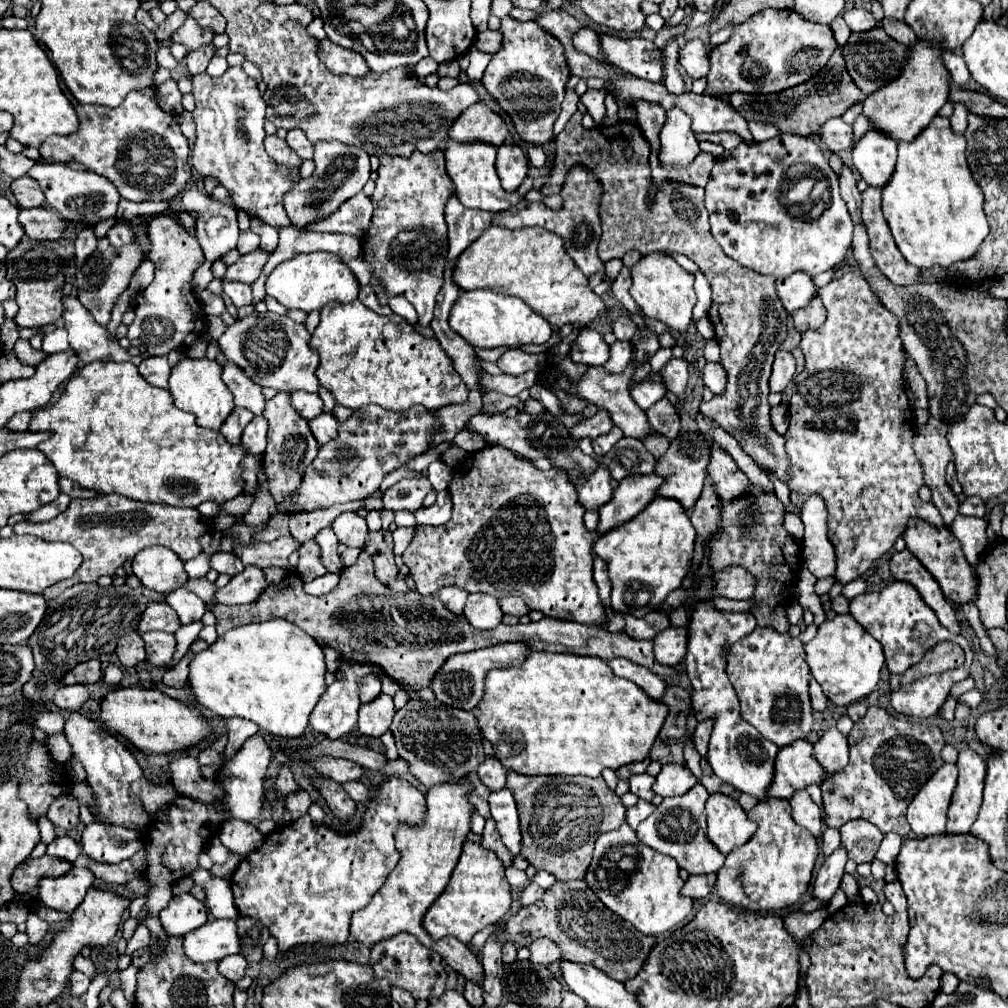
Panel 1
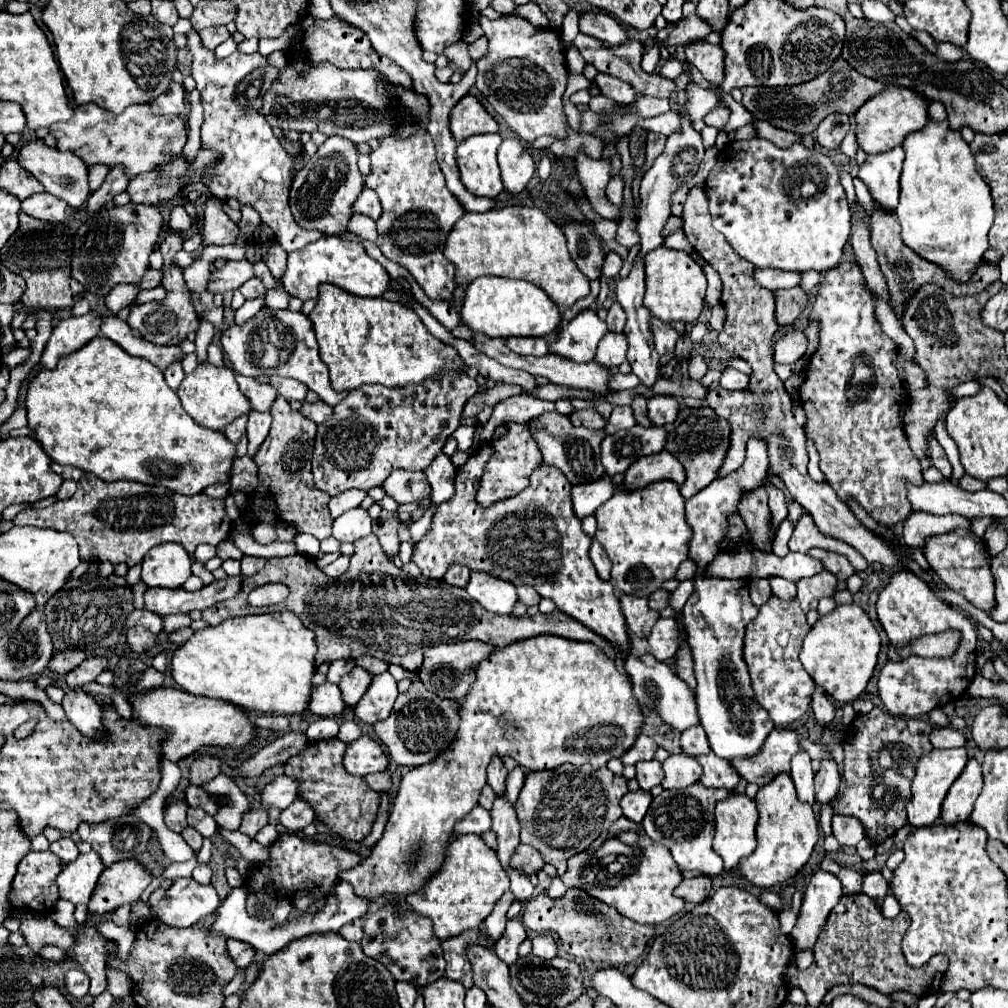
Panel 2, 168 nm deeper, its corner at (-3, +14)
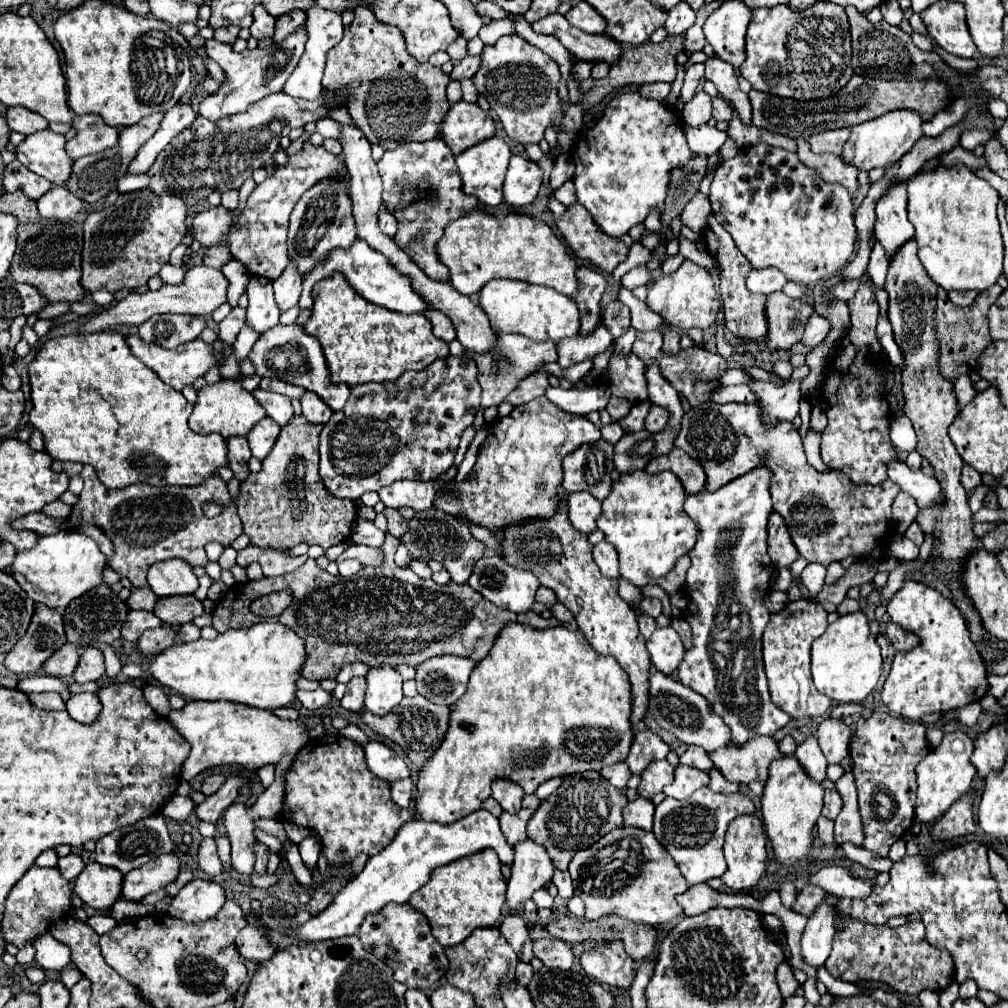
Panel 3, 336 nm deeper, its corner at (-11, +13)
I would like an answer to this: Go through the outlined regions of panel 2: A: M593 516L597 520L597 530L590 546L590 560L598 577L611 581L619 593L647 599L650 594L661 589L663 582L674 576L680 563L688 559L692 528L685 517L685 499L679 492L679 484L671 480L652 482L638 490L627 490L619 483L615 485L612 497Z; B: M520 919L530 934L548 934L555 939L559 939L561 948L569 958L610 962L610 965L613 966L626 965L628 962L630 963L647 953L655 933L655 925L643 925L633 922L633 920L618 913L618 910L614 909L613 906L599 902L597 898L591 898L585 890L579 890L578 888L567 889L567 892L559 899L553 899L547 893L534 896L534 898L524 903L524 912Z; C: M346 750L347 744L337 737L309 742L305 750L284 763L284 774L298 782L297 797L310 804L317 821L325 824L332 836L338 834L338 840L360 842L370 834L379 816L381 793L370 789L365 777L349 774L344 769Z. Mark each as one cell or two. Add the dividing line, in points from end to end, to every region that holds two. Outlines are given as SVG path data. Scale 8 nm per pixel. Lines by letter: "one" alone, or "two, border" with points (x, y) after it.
A: two, border (594, 539), (603, 548), (610, 560), (611, 580)
B: one
C: one

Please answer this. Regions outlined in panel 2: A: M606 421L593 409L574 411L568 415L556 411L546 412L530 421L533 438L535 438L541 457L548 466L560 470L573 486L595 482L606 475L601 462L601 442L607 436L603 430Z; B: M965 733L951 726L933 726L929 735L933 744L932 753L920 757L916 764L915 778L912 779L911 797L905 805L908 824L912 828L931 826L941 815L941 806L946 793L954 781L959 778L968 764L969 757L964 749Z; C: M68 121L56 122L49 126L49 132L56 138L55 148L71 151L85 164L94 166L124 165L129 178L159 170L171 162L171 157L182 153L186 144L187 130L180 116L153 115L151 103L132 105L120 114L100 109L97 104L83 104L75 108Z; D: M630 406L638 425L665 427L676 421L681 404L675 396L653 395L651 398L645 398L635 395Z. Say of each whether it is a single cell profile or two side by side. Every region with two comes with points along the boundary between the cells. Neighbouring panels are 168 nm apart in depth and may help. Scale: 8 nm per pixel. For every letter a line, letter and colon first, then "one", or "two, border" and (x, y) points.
A: two, border (569, 416), (569, 420), (574, 425), (582, 425), (590, 429), (602, 429)
B: two, border (963, 747), (948, 748), (933, 749)
C: one
D: two, border (647, 398), (646, 417), (653, 426)

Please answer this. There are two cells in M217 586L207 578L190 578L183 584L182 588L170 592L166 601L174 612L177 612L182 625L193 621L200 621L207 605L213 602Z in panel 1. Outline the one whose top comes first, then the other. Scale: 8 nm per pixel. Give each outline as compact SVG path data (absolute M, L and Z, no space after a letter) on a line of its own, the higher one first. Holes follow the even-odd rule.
M190 578L183 584L183 588L195 593L198 598L201 598L205 604L210 605L213 602L215 592L217 592L217 586L207 580L207 578Z
M183 587L178 588L177 591L170 592L166 601L174 612L177 612L182 625L200 621L204 612L208 610L207 604L201 598L198 598L195 593Z

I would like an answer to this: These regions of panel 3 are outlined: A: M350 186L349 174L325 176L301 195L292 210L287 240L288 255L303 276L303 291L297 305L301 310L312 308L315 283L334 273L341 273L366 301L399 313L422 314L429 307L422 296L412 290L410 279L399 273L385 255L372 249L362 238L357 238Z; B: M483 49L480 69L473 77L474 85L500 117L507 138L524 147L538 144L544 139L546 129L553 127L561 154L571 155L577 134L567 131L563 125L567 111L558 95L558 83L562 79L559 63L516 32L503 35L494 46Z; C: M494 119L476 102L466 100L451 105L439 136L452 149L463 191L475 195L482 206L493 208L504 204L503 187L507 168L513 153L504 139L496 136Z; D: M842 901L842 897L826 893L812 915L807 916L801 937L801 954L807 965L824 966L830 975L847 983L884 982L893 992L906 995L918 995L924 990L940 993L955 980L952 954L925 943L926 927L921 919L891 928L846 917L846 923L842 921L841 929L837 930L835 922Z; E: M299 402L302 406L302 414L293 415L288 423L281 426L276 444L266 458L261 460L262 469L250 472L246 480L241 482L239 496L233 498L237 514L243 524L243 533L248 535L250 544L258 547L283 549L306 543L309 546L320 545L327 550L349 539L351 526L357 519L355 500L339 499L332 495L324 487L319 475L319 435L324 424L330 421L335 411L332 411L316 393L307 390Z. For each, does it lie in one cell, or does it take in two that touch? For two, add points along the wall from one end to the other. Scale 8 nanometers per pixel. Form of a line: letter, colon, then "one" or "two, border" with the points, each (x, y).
A: two, border (357, 238), (350, 246), (334, 247), (303, 276)
B: one
C: two, border (495, 136), (490, 136), (472, 144), (455, 156)
D: two, border (837, 930), (832, 940), (831, 950), (823, 962), (824, 965)
E: two, border (301, 415), (311, 422), (319, 423), (322, 426)

